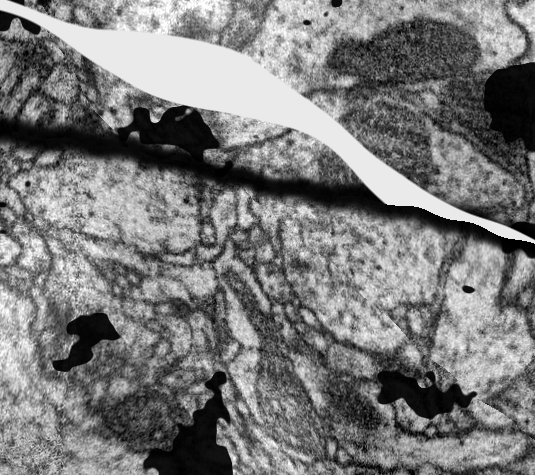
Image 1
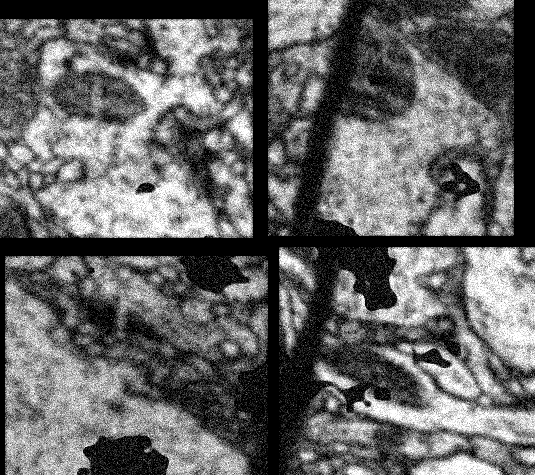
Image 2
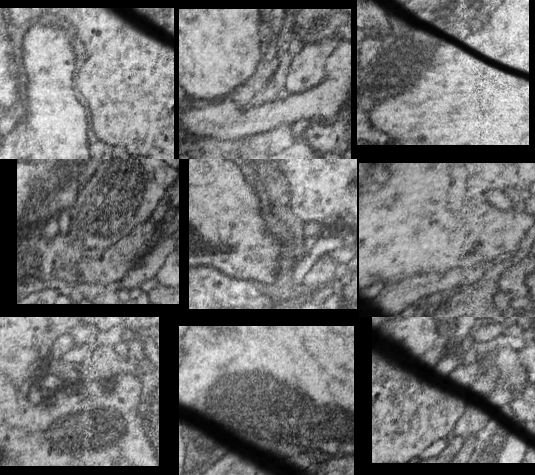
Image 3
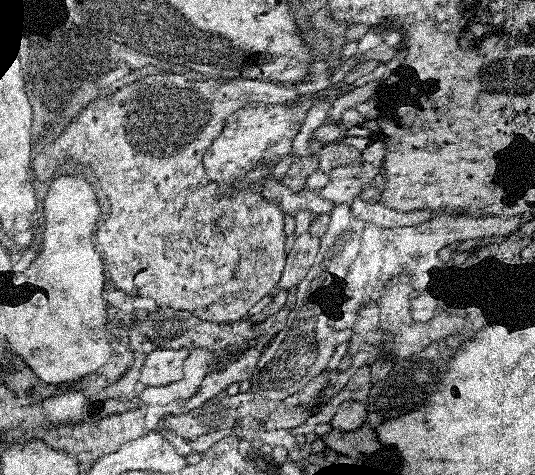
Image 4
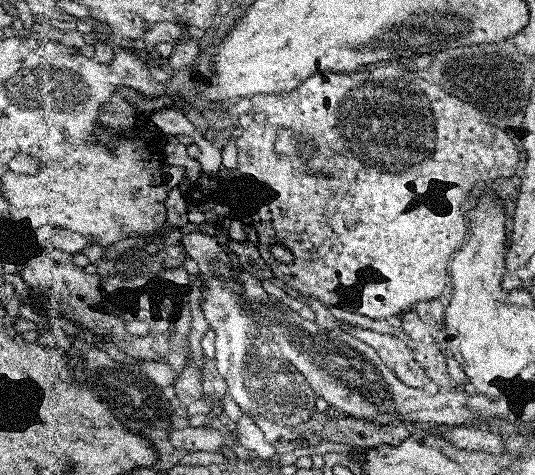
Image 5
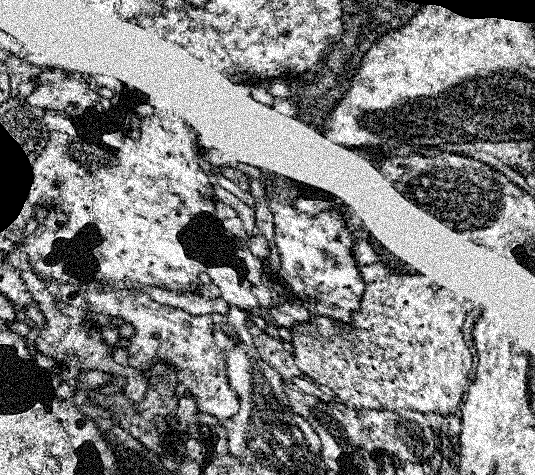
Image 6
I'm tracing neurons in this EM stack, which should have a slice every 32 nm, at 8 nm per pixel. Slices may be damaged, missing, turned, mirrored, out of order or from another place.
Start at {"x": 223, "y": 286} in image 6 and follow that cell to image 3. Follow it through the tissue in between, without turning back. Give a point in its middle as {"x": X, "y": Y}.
{"x": 499, "y": 396}

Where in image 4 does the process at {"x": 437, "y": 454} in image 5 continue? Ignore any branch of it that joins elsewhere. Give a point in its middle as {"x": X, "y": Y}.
{"x": 150, "y": 452}

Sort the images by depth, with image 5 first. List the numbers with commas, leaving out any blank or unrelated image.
5, 2, 1, 3, 4, 6

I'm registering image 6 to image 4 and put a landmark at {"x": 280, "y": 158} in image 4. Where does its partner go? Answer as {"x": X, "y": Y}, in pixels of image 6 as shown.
{"x": 290, "y": 280}

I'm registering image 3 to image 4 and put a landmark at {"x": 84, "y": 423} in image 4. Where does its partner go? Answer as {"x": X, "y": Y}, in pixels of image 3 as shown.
{"x": 229, "y": 137}

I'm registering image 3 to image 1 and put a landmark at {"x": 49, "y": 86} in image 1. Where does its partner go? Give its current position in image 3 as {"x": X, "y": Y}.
{"x": 114, "y": 364}

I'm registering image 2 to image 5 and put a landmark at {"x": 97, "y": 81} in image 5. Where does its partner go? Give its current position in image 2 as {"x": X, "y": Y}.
{"x": 151, "y": 95}

